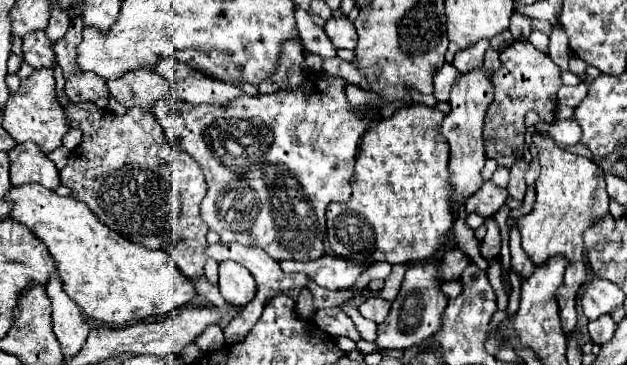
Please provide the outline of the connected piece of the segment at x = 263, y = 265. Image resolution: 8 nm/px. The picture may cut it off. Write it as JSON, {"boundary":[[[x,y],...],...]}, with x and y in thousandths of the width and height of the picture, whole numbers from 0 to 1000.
{"boundary":[[[346,666],[330,677],[330,699],[343,715],[372,710],[397,737],[397,748],[410,770],[410,830],[423,830],[426,819],[439,814],[442,803],[455,803],[467,792],[467,753],[455,748],[445,732],[445,715],[432,710],[419,682],[413,677],[388,677],[381,666]]]}

